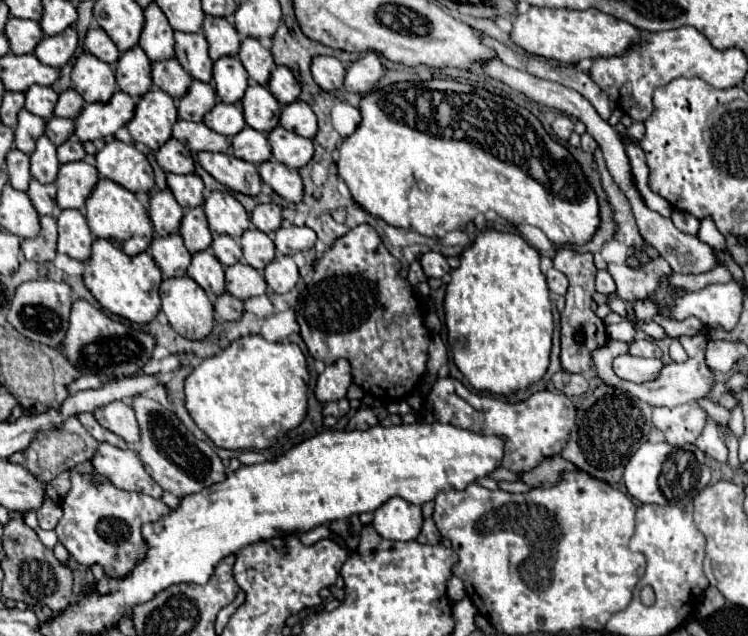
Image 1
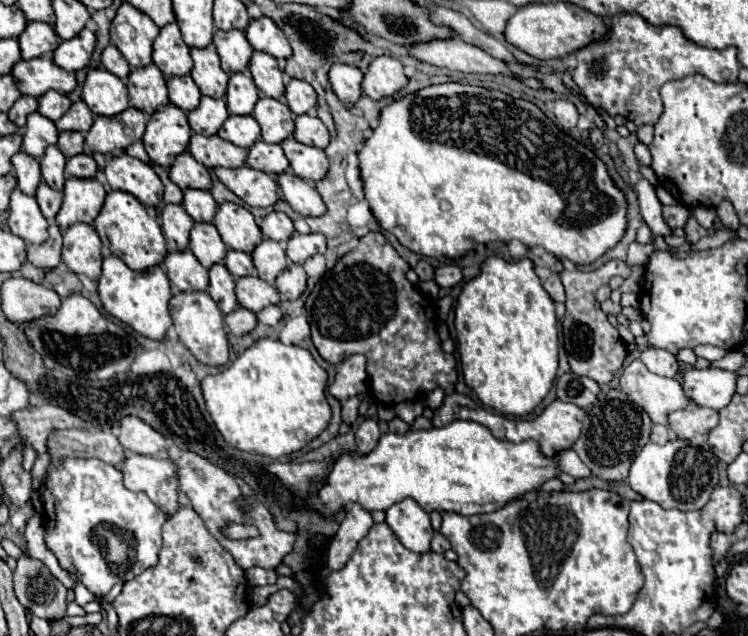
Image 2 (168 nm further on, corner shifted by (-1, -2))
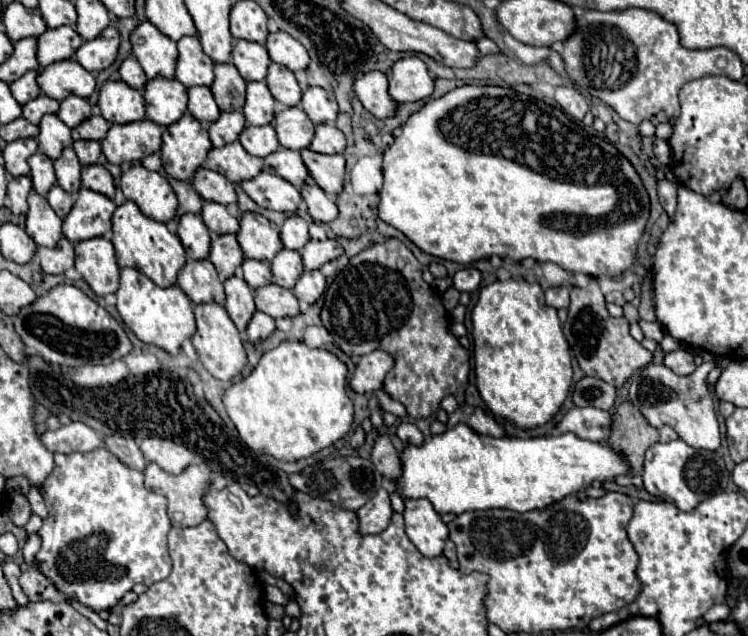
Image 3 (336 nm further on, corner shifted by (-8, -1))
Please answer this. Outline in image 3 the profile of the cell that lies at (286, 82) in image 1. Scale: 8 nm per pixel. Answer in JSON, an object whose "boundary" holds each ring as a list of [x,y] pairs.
{"boundary":[[[307,88],[301,98],[303,112],[313,120],[313,124],[321,122],[335,122],[337,118],[337,102],[335,96],[323,88]]]}

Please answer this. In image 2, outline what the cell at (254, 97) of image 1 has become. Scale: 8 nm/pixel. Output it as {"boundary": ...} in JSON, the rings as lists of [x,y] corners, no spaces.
{"boundary":[[[262,97],[256,103],[254,119],[262,127],[262,139],[266,143],[282,143],[294,133],[294,115],[290,107],[278,99]]]}

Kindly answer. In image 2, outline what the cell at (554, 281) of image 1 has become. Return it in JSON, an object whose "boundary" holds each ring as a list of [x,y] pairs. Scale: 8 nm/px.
{"boundary":[[[552,273],[546,281],[544,281],[544,289],[546,293],[552,297],[552,301],[564,301],[564,287],[560,283],[560,275]]]}

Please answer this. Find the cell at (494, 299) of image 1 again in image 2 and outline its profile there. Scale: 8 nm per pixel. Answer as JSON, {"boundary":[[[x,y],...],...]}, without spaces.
{"boundary":[[[488,257],[480,275],[464,285],[458,297],[454,325],[458,331],[464,381],[476,393],[476,397],[490,409],[504,415],[530,415],[552,389],[558,371],[558,329],[554,301],[546,297],[546,291],[534,273],[532,261],[520,259],[508,263],[500,257]]]}

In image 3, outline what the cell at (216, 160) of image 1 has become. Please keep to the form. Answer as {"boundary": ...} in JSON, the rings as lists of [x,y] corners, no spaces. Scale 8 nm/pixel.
{"boundary":[[[259,172],[253,180],[243,180],[241,188],[253,202],[269,210],[293,212],[301,202],[299,190],[293,184],[269,172]]]}

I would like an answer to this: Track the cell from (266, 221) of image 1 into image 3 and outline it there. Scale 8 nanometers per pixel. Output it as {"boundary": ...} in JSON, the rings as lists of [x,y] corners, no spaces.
{"boundary":[[[289,216],[283,226],[281,226],[281,242],[289,250],[301,250],[309,242],[309,232],[307,232],[307,222],[299,216]]]}

